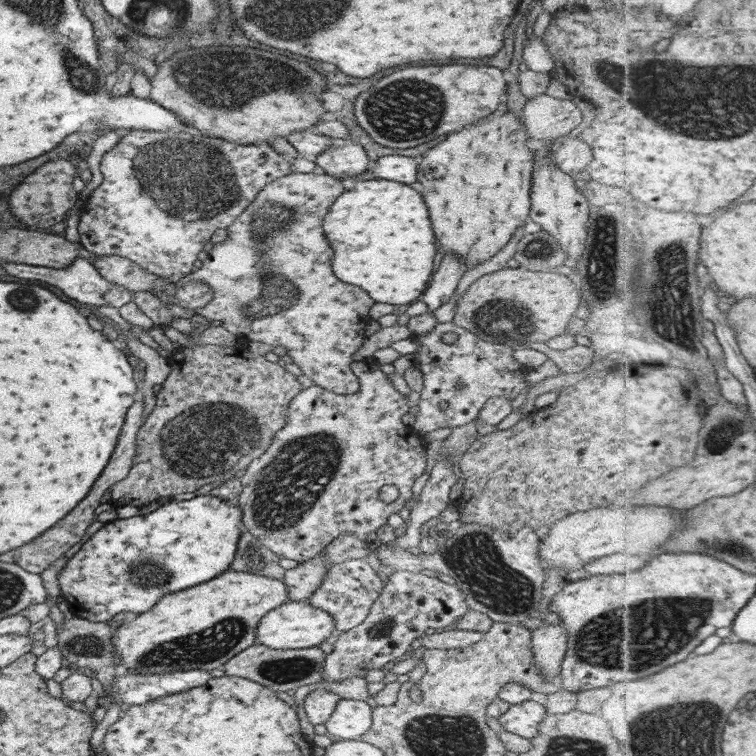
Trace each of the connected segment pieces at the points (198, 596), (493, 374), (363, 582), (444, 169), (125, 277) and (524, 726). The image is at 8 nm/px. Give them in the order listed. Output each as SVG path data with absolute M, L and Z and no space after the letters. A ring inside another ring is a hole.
M235 570L211 582L164 594L147 612L123 621L111 634L118 669L135 674L211 671L256 644L255 630L261 618L287 601L281 580Z
M437 322L431 331L422 335L411 334L409 339L419 343L413 361L422 374L423 386L412 428L421 437L438 428L467 424L476 418L487 399L497 396L515 398L530 384L524 376L531 368L517 363L509 346L492 343L453 322ZM443 334L453 336L453 342L443 342Z
M365 558L345 560L331 565L326 571L320 585L308 596L306 602L333 617L335 630L330 640L359 625L369 613L372 602L379 596L383 583L367 565Z
M503 105L494 113L491 113L488 117L480 118L479 121L475 121L471 126L467 128L461 128L453 134L449 134L445 140L441 140L439 144L435 144L433 148L429 148L423 152L423 156L418 158L416 181L421 183L423 190L421 190L421 196L423 196L423 202L427 206L427 212L429 212L429 218L431 218L431 228L433 228L433 234L437 238L437 246L439 250L445 254L455 254L463 260L463 266L465 271L470 270L479 263L482 263L488 258L491 258L501 246L505 246L507 240L509 240L509 234L515 232L515 228L519 225L525 224L528 221L528 212L530 209L530 188L532 183L532 154L531 147L526 144L527 136L521 133L521 126L519 125L518 116L513 112L507 111Z
M320 171L299 174L291 172L263 186L255 199L234 218L226 228L226 237L207 248L205 260L201 268L187 274L175 282L149 274L121 256L96 256L93 265L97 273L107 282L123 286L129 293L164 292L171 300L176 286L190 280L198 280L212 290L212 299L206 305L196 308L191 313L199 314L210 322L219 322L233 336L245 336L253 342L263 342L271 346L283 346L291 362L301 370L301 374L313 382L314 386L330 390L338 395L353 395L358 391L358 380L351 372L351 356L357 348L365 343L364 328L371 319L369 309L374 300L357 286L349 286L339 282L331 274L331 250L322 229L322 218L335 198L343 194L343 184L338 178ZM288 300L289 306L281 301Z
M528 700L510 704L509 708L503 711L497 719L503 731L530 739L537 734L537 725L545 715L543 705Z

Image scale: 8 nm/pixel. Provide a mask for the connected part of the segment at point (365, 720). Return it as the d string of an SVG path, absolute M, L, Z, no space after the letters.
M339 699L323 726L337 738L357 739L370 727L371 711L370 702Z

